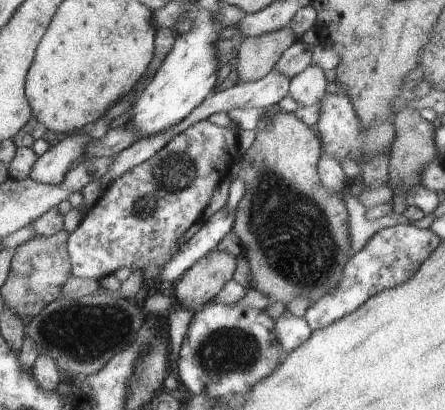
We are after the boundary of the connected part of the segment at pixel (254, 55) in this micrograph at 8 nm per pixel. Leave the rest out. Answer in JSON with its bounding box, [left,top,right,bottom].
[233,26,299,82]

